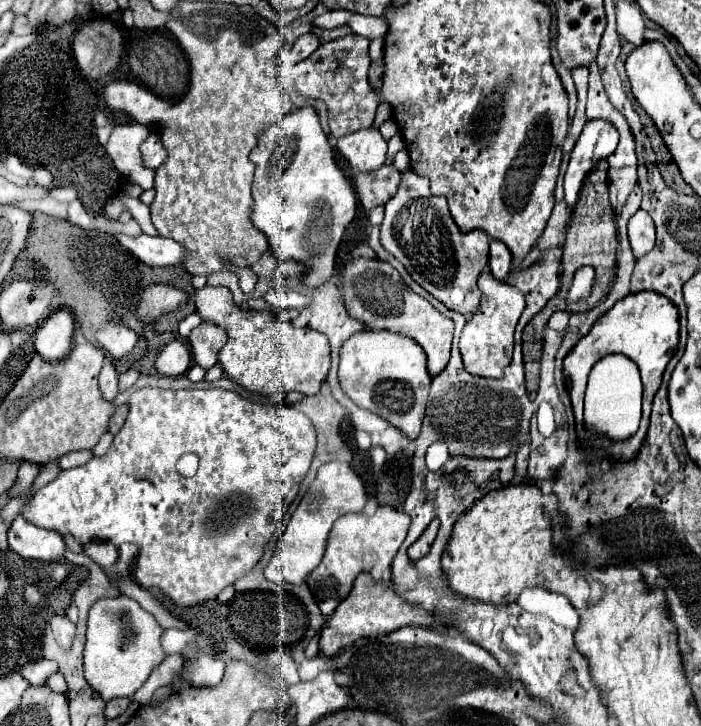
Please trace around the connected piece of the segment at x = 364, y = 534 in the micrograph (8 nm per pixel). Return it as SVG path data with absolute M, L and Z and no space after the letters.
M378 507L372 515L348 513L340 517L340 521L336 521L332 533L328 535L328 545L320 565L306 579L324 617L330 617L338 603L348 597L354 579L362 571L370 573L374 581L380 581L384 577L408 533L408 527L410 517L406 513L396 511L394 507Z

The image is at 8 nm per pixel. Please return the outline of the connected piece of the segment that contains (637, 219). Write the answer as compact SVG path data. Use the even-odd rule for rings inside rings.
M636 211L636 215L628 221L628 237L636 257L646 255L654 247L654 221L646 211Z

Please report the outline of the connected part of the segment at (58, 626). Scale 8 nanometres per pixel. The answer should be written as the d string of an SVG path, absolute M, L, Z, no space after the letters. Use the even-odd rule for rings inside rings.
M58 615L52 617L50 623L52 623L52 631L54 631L58 643L60 643L64 649L68 649L68 647L72 645L72 639L74 639L76 625L74 625L68 617L58 617Z

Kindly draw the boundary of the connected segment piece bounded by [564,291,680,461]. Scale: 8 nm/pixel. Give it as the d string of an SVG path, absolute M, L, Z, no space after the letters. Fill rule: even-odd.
M652 291L630 293L628 297L620 299L606 315L602 315L594 323L590 333L586 337L582 337L564 359L564 375L568 381L568 393L572 399L578 435L584 433L584 419L582 419L584 393L586 393L588 373L592 371L592 365L596 365L596 361L600 361L602 357L606 357L610 353L620 353L620 355L626 355L628 359L632 359L636 363L636 367L640 369L640 377L642 377L642 385L644 385L644 401L642 401L640 427L632 437L628 437L628 441L622 441L620 447L616 447L616 457L624 457L628 461L638 453L638 449L646 437L648 425L650 425L652 397L658 391L662 373L678 347L678 331L680 331L680 321L678 321L676 305L672 305L672 301L668 301L668 297L664 297L660 293L652 293Z

